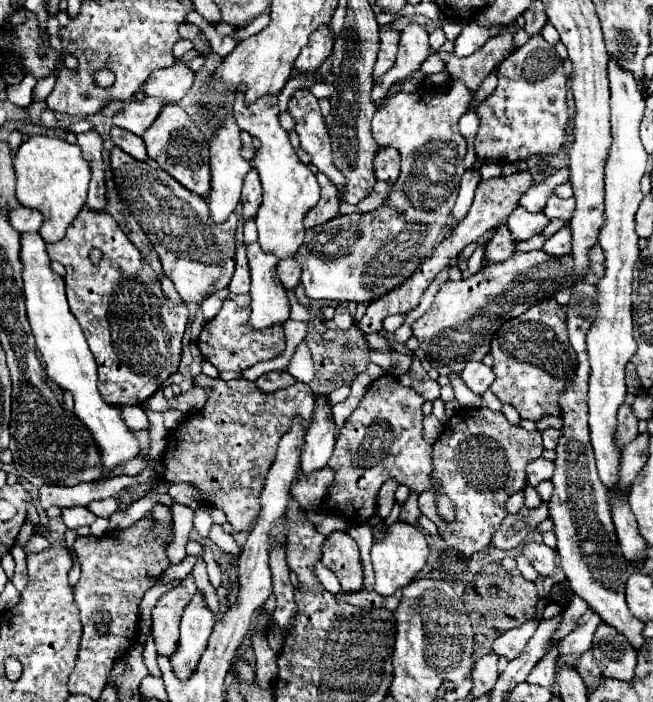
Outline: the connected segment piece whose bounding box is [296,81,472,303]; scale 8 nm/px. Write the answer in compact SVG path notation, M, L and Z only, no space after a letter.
M450 81L442 94L422 86L412 93L396 93L376 109L371 122L374 141L380 147L392 145L400 151L400 177L382 209L366 215L338 215L306 231L304 243L296 253L296 261L302 265L306 297L350 303L376 301L402 285L434 253L450 223L460 179L466 171L462 165L466 141L458 131L458 119L466 113L470 99L472 93L462 81Z

